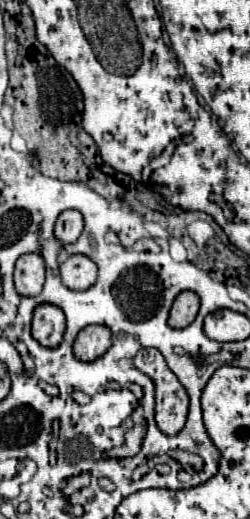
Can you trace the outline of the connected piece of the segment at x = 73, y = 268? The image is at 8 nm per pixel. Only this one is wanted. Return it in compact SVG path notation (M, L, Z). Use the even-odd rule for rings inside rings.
M76 254L76 256L70 256L64 264L60 264L60 276L66 288L86 290L96 282L98 268L88 256Z

